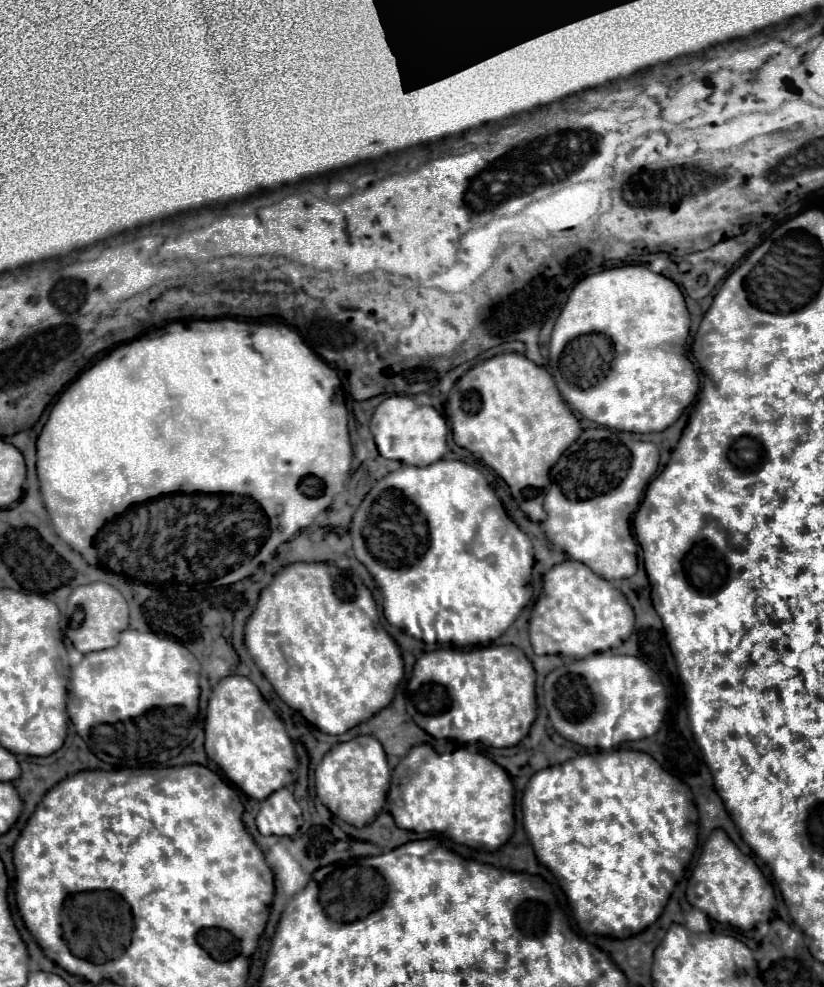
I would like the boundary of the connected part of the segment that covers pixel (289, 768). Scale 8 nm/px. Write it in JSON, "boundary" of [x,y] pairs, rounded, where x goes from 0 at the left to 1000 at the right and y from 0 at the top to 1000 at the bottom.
{"boundary":[[[272,686],[257,702],[257,708],[252,712],[252,722],[250,722],[250,765],[252,769],[257,769],[260,773],[267,775],[267,779],[272,781],[272,785],[289,797],[294,799],[303,810],[311,812],[320,812],[325,805],[330,805],[333,801],[354,795],[357,793],[357,779],[359,779],[359,761],[354,755],[354,749],[347,743],[347,737],[342,733],[342,728],[328,718],[328,714],[320,710],[320,706],[316,704],[313,696],[301,688],[301,686]]]}

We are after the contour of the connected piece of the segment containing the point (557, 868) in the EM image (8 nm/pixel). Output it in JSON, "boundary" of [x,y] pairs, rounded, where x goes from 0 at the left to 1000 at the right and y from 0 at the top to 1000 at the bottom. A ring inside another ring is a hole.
{"boundary":[[[743,759],[740,761],[728,761],[720,764],[709,764],[695,769],[689,769],[687,773],[658,779],[653,783],[646,785],[646,789],[641,791],[638,799],[636,799],[636,807],[633,807],[633,824],[636,824],[636,840],[641,844],[641,850],[648,858],[648,863],[653,872],[665,878],[670,882],[670,887],[675,890],[678,898],[687,906],[691,917],[695,923],[701,939],[709,945],[723,945],[723,947],[740,947],[740,949],[750,949],[750,951],[760,951],[767,949],[777,943],[782,943],[786,937],[791,937],[799,927],[803,925],[820,893],[828,891],[830,880],[835,876],[835,872],[840,870],[840,860],[846,856],[846,834],[847,822],[837,807],[835,797],[818,785],[813,785],[811,781],[806,781],[801,777],[801,773],[789,767],[786,763],[772,761],[769,759]],[[684,783],[697,783],[699,787],[684,789]]]}

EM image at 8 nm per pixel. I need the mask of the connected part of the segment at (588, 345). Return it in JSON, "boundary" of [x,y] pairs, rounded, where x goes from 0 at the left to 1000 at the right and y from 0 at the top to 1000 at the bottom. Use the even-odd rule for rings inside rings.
{"boundary":[[[782,268],[735,273],[706,283],[689,301],[675,323],[665,376],[672,382],[684,406],[711,425],[765,439],[806,437],[828,420],[847,398],[842,370],[830,360],[830,345],[837,335],[837,317],[823,289]]]}

